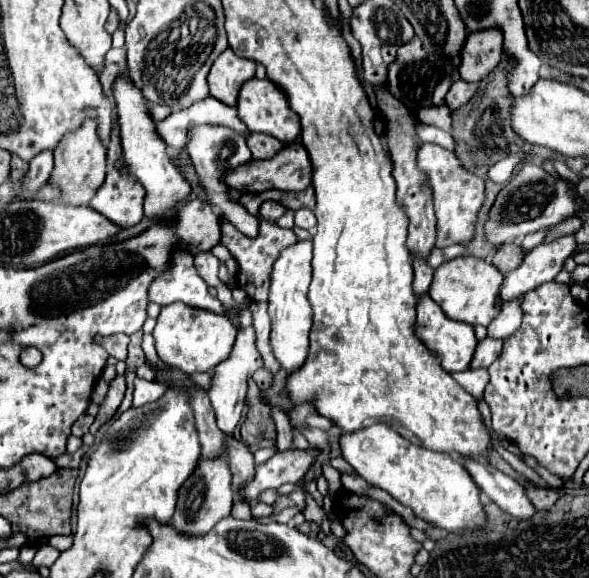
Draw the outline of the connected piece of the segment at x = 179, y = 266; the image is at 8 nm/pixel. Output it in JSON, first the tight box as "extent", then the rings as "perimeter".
{"extent":[150,250,226,314],"perimeter":[[[182,250],[174,252],[170,268],[150,286],[150,302],[156,302],[158,306],[184,302],[186,306],[210,310],[216,314],[226,312],[220,300],[210,296],[206,282],[198,276],[192,264],[192,256]]]}

